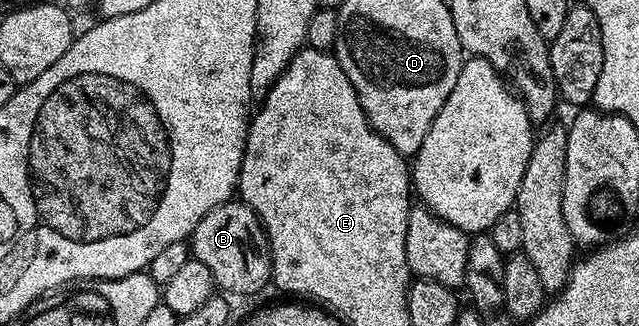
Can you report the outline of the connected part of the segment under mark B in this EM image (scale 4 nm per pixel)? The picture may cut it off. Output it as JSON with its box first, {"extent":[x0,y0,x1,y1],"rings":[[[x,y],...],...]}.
{"extent":[189,202,271,293],"rings":[[[242,202],[220,204],[195,227],[189,237],[189,248],[194,259],[209,268],[216,285],[224,293],[263,292],[271,280],[271,260],[265,243],[265,233],[259,217]]]}

